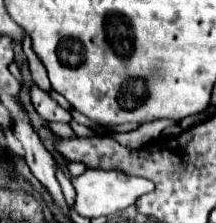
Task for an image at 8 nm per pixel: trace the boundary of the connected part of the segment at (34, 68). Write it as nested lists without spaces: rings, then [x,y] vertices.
[[[26,37],[22,42],[22,48],[28,60],[29,69],[34,82],[45,92],[49,93],[51,84],[47,76],[47,72],[37,55],[32,50],[32,41],[30,37]]]

